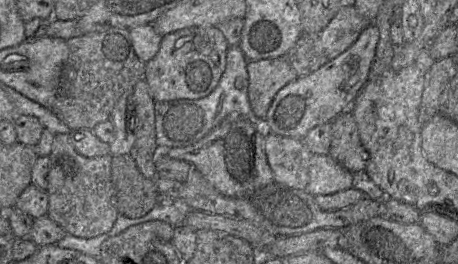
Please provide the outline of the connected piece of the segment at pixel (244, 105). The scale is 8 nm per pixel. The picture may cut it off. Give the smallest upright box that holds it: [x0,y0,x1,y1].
[154,46,259,148]

